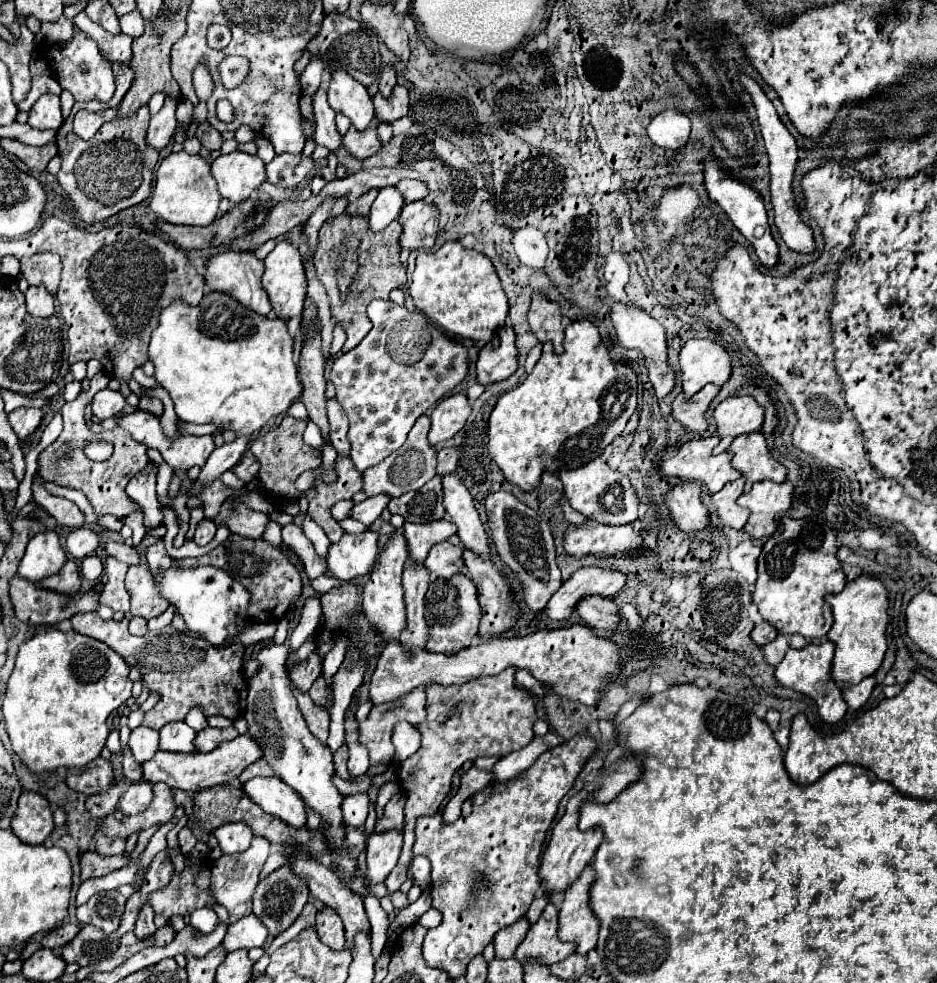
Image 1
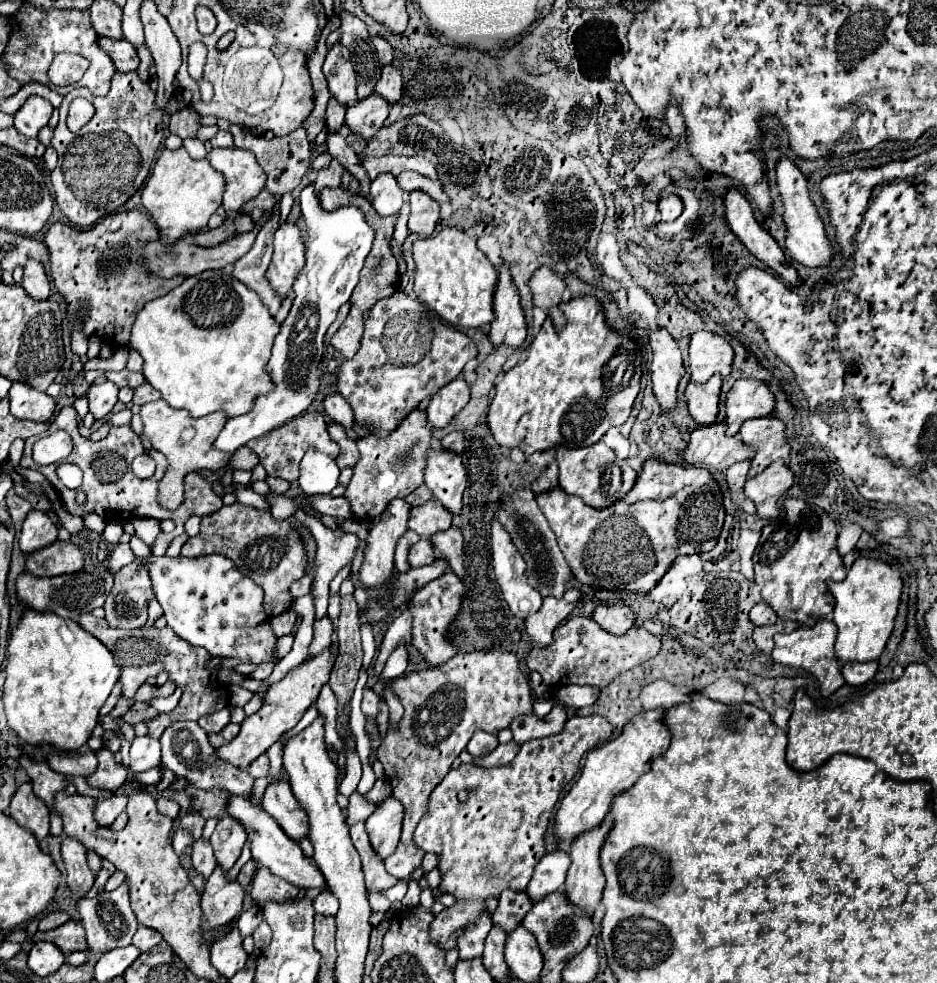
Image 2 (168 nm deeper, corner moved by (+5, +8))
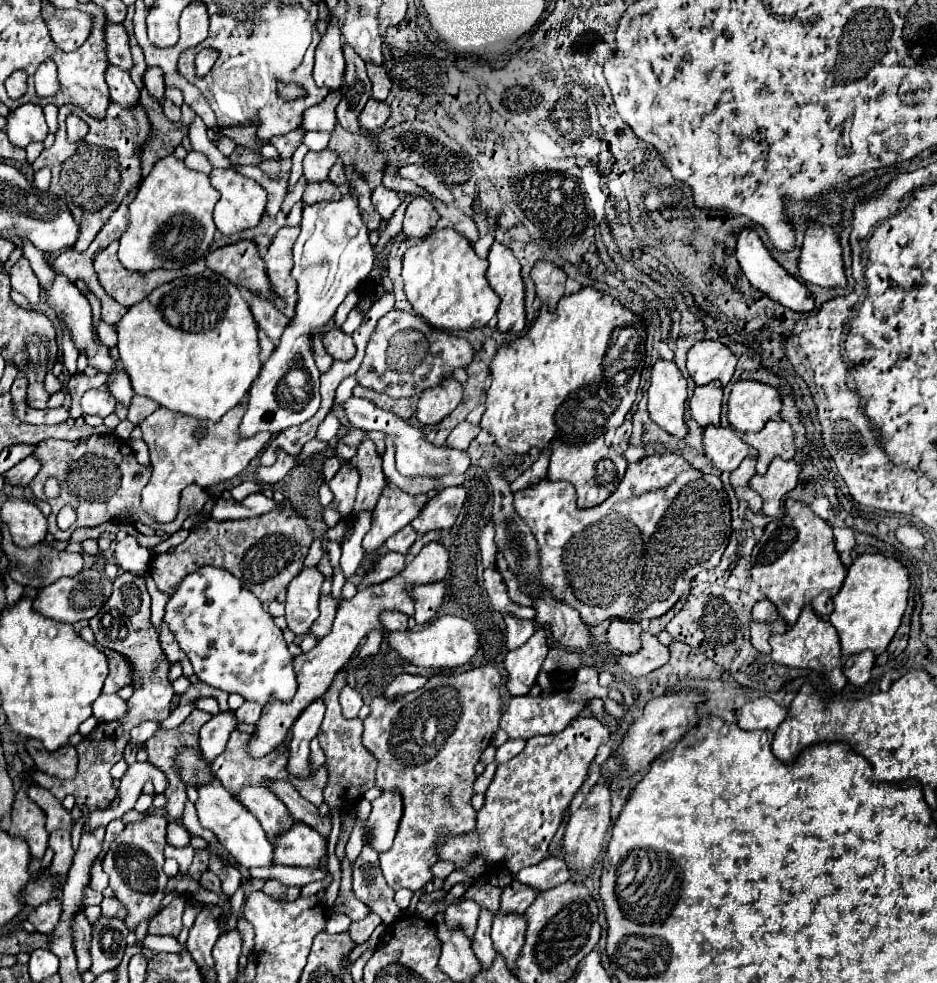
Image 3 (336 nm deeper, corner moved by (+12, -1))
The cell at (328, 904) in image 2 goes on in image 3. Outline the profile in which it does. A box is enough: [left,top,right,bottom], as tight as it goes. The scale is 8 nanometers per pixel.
[325,914,351,934]

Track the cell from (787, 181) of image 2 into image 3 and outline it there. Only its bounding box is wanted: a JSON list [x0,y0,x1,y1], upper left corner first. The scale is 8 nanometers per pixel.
[799,222,847,288]

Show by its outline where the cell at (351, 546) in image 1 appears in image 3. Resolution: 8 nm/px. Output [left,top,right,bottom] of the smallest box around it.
[285,568,325,636]

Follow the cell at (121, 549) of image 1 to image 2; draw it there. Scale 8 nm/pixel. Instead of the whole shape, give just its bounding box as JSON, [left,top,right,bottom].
[146,555,276,665]

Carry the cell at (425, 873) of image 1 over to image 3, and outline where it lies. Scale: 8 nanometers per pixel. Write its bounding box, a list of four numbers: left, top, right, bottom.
[433,860,457,878]

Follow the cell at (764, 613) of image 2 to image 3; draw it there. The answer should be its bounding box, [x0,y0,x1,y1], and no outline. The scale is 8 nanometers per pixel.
[753,598,779,622]

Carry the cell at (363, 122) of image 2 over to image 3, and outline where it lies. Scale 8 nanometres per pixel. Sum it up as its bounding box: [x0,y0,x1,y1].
[361,98,391,132]

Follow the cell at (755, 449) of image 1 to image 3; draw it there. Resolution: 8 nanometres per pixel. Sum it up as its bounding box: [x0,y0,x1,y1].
[741,420,795,474]

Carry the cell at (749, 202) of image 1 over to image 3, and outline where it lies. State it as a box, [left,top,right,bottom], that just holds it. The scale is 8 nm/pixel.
[737,230,815,312]

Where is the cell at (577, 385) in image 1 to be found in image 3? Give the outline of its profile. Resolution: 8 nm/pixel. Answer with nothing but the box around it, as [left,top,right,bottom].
[481,286,647,454]

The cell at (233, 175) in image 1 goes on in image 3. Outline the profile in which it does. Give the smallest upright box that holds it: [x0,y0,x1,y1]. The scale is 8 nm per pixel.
[211,168,267,236]

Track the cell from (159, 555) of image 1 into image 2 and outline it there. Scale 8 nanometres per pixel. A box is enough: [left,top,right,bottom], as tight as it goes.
[132,517,162,547]

